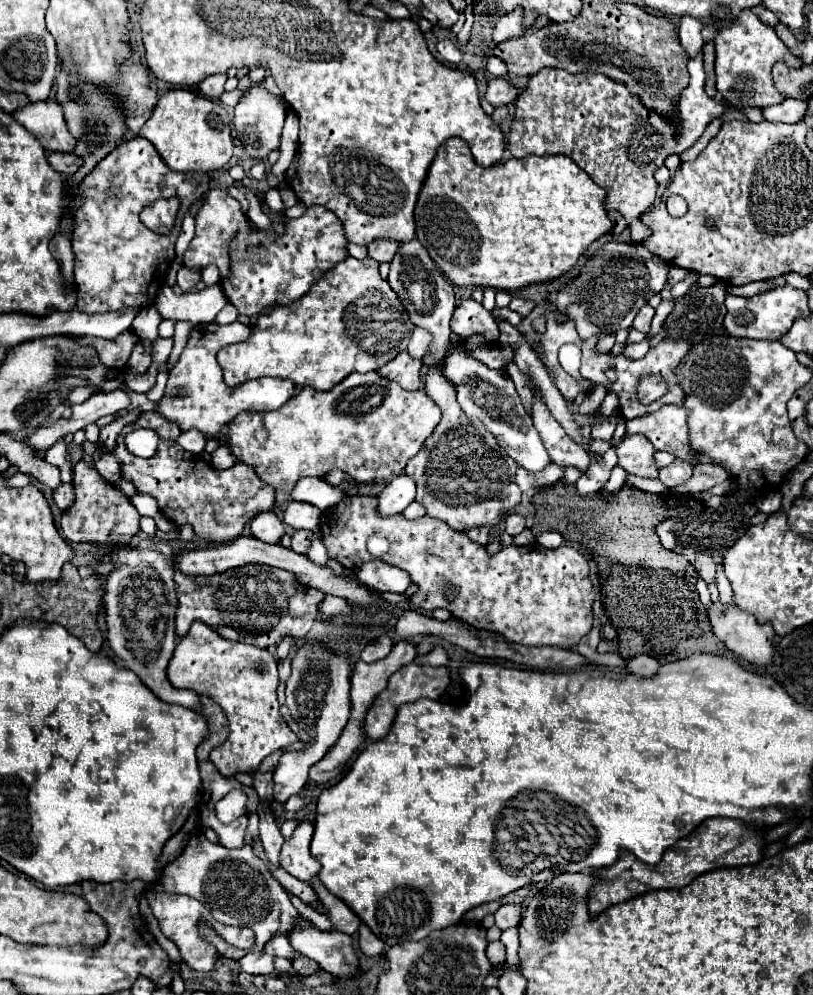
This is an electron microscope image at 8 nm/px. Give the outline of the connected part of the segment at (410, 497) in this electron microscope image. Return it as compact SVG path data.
M404 473L394 477L378 497L380 513L382 515L402 513L414 501L414 495L416 495L416 481L412 481L412 477Z

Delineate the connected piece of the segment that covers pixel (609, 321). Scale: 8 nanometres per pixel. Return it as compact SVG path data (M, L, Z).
M606 243L594 257L588 259L580 277L574 279L566 289L550 295L552 309L564 313L576 321L576 331L582 339L594 335L608 335L620 329L632 327L632 321L642 305L666 285L670 265L636 243Z

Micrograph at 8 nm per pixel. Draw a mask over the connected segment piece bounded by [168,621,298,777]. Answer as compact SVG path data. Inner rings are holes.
M202 621L192 623L188 635L176 645L168 665L168 679L178 689L192 689L216 701L228 717L228 741L210 753L210 761L224 777L254 773L262 759L298 741L298 735L278 713L278 661L268 649L232 643L220 637Z

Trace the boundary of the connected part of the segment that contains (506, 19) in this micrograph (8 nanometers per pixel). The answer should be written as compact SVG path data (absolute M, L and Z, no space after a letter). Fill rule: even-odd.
M516 7L510 15L502 15L502 17L496 17L492 21L492 37L496 43L500 41L506 41L506 39L512 39L512 37L522 37L528 29L522 25L522 9Z

